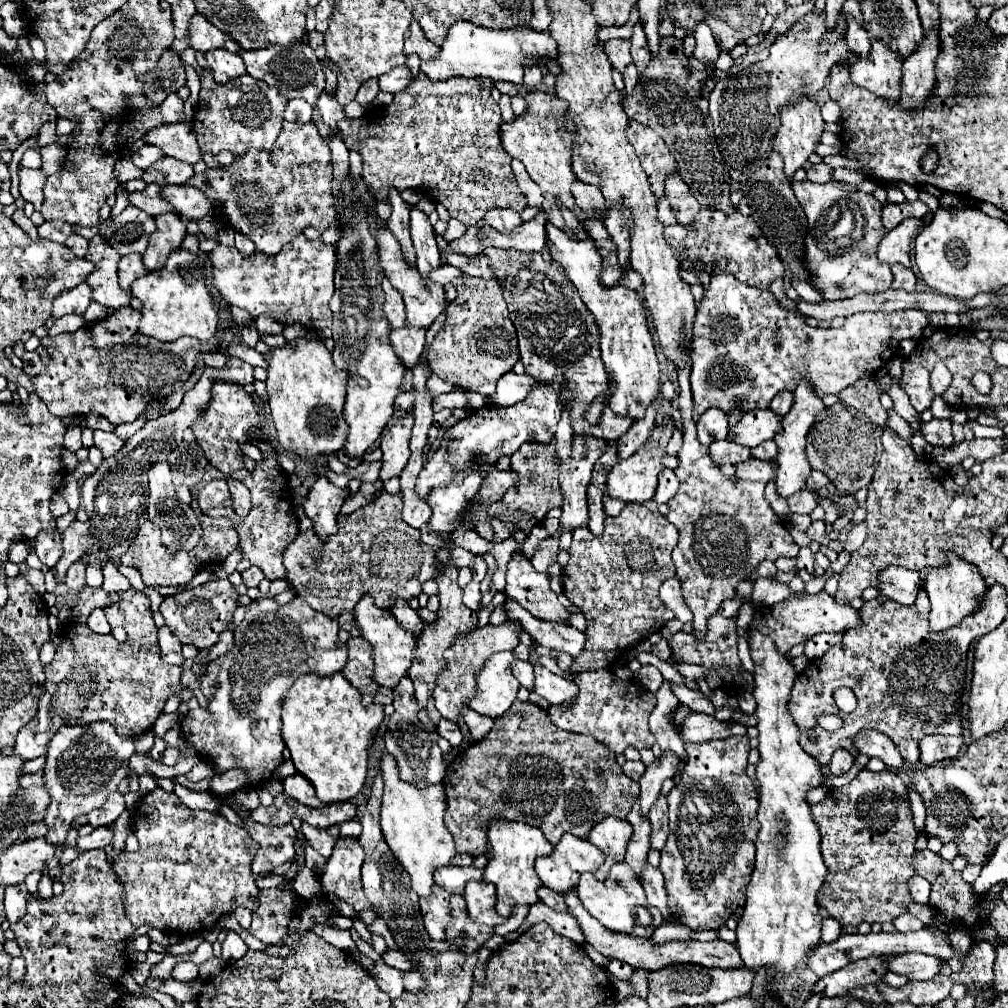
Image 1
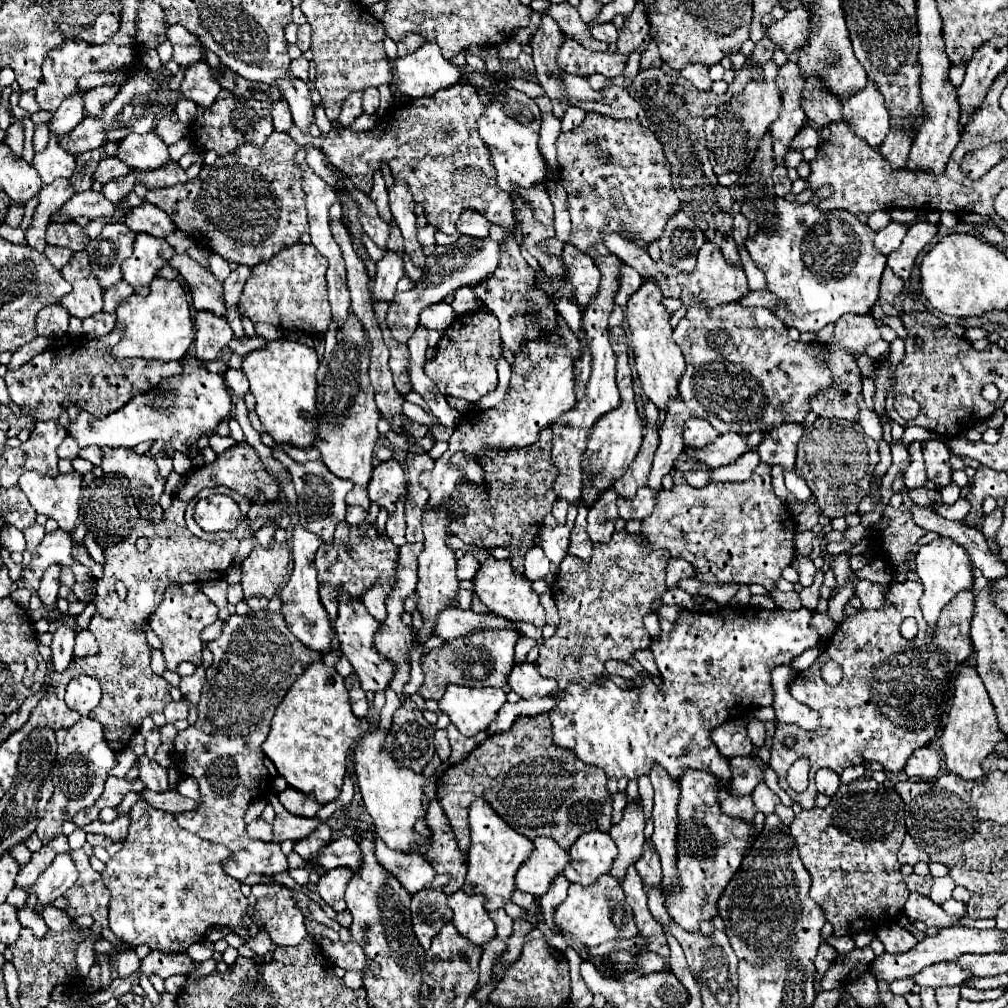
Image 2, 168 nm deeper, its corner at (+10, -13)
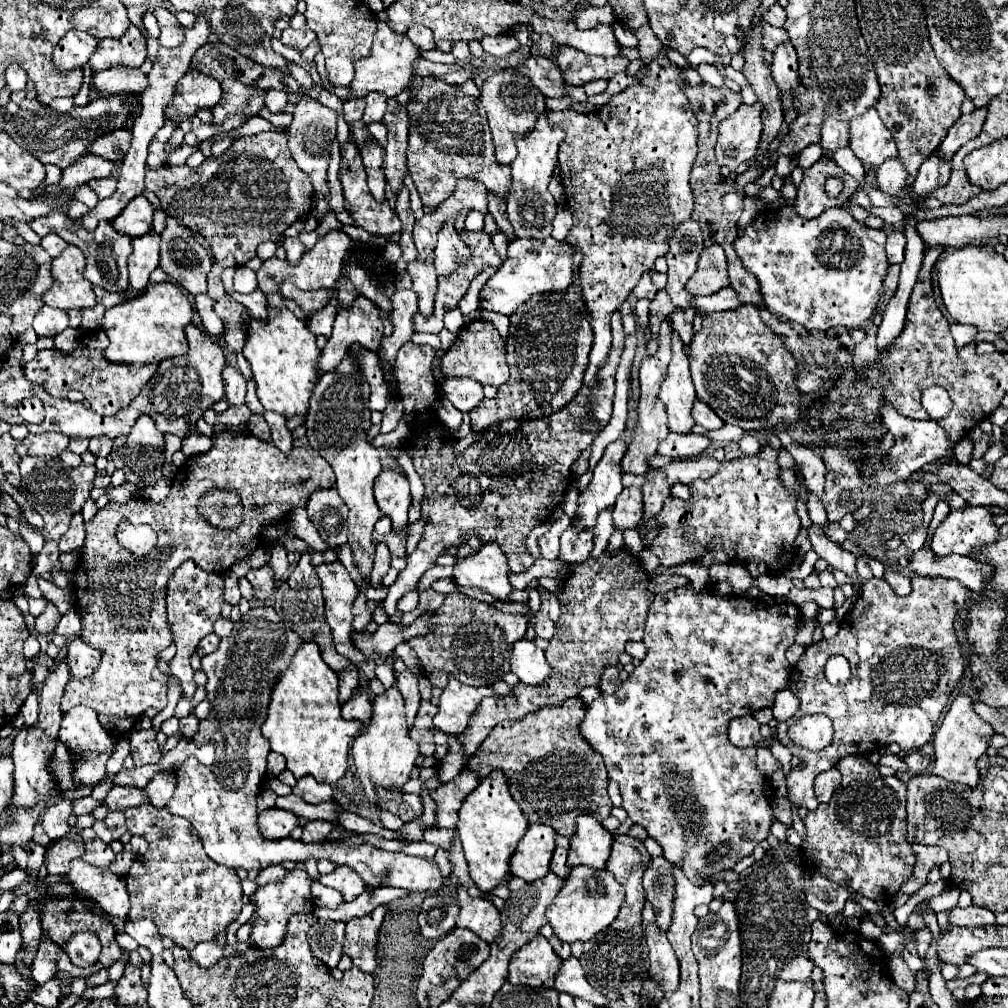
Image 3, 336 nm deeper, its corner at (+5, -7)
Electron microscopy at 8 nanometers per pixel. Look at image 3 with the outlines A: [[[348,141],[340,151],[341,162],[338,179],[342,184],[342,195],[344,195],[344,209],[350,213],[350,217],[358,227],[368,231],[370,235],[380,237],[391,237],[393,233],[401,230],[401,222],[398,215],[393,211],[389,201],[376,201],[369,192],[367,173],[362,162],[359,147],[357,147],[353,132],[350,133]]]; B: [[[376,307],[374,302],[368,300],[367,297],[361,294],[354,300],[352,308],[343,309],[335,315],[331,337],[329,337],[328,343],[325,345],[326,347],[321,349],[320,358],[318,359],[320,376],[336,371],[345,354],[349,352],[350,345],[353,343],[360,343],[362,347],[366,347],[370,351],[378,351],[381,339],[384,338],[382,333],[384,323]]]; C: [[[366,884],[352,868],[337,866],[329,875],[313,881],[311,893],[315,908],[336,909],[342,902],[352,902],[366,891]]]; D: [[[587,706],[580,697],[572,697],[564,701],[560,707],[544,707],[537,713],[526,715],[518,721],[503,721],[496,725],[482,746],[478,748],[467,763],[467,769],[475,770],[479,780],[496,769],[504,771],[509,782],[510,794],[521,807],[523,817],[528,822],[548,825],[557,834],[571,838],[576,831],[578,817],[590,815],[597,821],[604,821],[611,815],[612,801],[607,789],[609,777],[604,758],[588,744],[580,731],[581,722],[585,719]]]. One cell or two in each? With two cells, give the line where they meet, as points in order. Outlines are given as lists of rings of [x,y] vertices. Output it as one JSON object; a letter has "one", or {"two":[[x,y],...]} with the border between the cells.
{"A":"one","B":"one","C":{"two":[[317,881],[319,880],[325,886],[335,889],[344,901]]},"D":"one"}

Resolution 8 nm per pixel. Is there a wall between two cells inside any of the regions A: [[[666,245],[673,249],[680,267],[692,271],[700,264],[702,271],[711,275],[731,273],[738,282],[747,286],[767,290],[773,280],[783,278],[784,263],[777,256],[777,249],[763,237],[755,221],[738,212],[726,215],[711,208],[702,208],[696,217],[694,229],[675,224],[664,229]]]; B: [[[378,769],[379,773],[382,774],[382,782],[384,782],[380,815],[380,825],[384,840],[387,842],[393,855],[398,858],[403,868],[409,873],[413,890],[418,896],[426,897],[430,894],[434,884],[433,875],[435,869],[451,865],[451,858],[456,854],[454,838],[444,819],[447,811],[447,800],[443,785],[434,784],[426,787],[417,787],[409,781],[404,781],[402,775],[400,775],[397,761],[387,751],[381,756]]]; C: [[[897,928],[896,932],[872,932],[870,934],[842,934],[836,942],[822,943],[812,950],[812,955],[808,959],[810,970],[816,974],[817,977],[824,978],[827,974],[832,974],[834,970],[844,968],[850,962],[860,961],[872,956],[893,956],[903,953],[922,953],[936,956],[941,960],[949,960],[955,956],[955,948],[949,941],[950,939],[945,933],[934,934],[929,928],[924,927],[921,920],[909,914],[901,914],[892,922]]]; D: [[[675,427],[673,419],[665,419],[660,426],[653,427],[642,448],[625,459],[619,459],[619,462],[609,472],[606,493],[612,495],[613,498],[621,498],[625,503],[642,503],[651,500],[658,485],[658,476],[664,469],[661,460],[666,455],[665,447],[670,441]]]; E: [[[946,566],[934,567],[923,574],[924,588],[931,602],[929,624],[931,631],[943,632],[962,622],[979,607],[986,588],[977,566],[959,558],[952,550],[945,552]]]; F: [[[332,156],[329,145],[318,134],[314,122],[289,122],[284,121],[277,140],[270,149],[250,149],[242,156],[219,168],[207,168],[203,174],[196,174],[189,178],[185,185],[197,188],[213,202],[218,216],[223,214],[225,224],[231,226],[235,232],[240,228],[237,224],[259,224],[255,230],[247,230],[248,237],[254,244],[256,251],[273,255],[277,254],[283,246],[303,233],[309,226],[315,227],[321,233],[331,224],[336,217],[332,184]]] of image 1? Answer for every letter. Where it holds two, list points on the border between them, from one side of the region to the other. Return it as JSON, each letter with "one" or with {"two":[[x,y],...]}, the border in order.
{"A":"one","B":"one","C":{"two":[[923,927],[913,931],[897,931]]},"D":"one","E":"one","F":"one"}

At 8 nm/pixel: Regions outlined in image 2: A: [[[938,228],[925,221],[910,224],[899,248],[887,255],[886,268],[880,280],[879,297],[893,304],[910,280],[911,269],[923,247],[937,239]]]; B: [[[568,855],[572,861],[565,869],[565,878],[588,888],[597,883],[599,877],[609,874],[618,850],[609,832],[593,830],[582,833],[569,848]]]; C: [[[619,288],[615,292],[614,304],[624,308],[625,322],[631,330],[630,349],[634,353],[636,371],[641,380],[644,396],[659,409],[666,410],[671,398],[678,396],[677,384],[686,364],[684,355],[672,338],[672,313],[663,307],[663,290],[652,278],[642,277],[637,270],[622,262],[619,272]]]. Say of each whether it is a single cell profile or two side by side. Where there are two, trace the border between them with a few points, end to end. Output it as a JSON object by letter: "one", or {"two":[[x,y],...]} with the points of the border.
{"A":{"two":[[886,268],[892,270],[906,283]]},"B":"one","C":{"two":[[642,277],[638,289],[629,297],[624,308]]}}

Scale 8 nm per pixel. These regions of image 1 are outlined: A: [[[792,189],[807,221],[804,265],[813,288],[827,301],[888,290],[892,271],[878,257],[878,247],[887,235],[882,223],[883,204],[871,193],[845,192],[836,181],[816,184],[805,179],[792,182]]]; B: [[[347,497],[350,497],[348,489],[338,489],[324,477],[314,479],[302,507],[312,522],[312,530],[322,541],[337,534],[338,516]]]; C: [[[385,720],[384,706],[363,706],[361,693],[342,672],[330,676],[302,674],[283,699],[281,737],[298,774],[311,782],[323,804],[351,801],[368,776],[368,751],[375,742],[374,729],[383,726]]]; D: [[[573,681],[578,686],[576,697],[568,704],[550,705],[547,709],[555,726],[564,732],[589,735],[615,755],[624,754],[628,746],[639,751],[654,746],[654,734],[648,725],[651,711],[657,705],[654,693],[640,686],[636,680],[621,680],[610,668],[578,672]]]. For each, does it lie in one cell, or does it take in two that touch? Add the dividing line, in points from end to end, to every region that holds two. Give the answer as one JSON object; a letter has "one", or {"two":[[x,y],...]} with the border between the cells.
{"A":"one","B":"one","C":"one","D":"one"}

